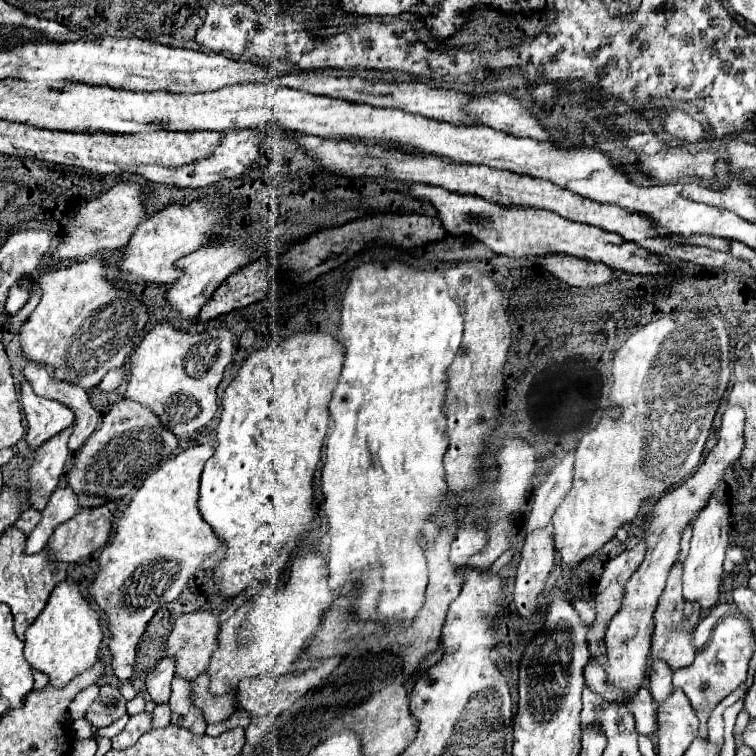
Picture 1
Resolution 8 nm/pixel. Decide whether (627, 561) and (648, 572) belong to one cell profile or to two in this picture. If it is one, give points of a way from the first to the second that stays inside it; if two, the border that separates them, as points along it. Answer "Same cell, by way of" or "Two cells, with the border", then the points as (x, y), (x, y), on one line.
Two cells, with the border (605, 640), (608, 626), (611, 624), (613, 617), (616, 616), (617, 611), (621, 610), (625, 585), (644, 561), (646, 541), (643, 539)

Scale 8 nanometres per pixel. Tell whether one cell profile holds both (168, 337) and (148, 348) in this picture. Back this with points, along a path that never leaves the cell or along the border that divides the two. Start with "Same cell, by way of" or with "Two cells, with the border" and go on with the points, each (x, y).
Same cell, by way of (162, 331)

